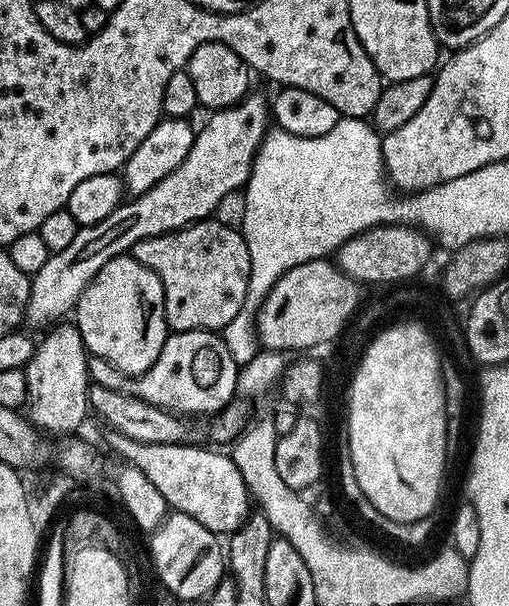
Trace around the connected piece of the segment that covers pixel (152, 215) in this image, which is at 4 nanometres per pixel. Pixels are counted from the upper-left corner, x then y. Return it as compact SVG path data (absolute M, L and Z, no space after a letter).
M249 92L236 105L215 110L204 126L199 126L190 155L150 191L137 193L125 200L102 223L77 228L74 240L67 247L49 255L42 271L31 274L32 294L24 312L24 321L49 326L73 312L86 287L115 257L127 254L134 243L185 229L195 221L211 218L212 213L232 192L243 190L252 174L256 152L270 128L270 101L266 96Z

